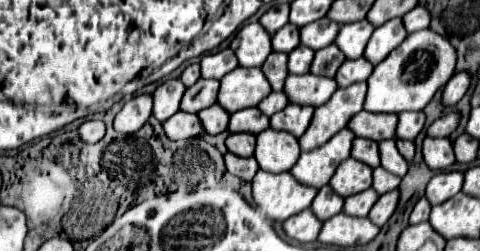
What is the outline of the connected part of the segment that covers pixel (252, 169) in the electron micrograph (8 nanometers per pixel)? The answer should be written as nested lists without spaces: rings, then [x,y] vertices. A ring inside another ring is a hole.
[[[226,152],[224,160],[226,160],[228,172],[234,174],[234,176],[238,176],[238,178],[242,178],[242,180],[246,180],[246,182],[250,182],[252,176],[260,170],[260,166],[258,166],[258,162],[256,162],[254,156],[242,158],[242,156],[236,156],[232,152]]]

